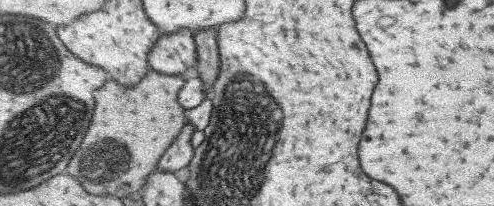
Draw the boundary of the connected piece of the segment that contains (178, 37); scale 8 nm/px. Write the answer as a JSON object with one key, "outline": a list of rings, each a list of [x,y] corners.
{"outline":[[[190,30],[162,33],[149,57],[152,69],[166,75],[184,75],[198,65],[197,40]]]}

